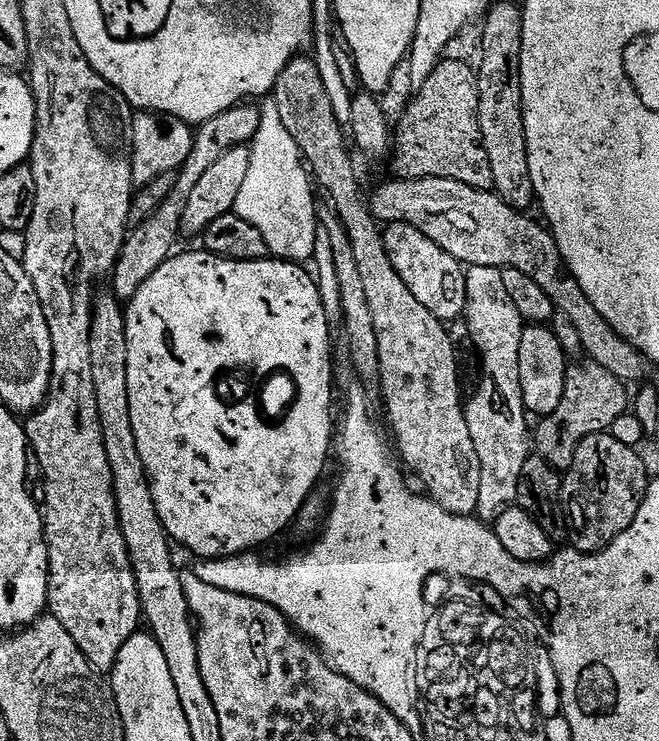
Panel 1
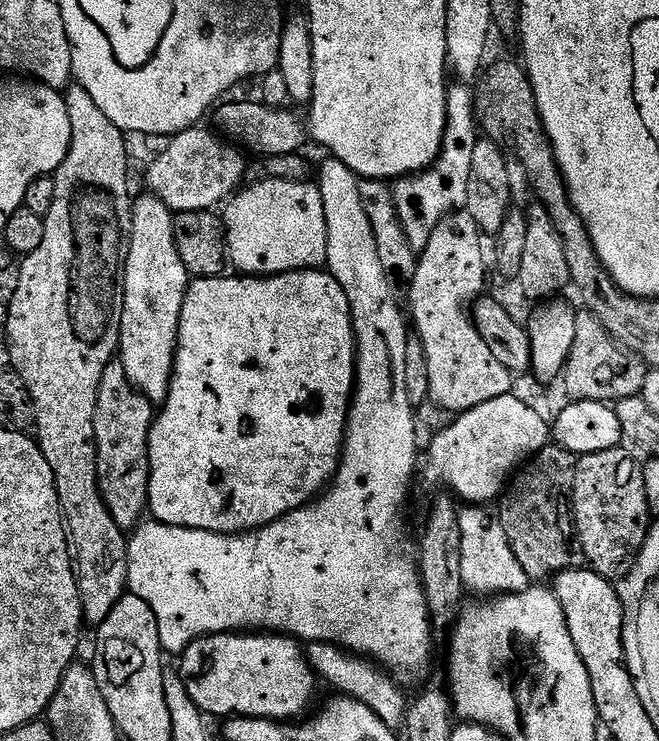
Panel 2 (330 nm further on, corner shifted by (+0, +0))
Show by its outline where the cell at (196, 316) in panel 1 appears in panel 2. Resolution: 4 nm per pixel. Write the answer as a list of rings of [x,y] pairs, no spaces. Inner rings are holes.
[[[304,268],[300,272],[280,272],[277,276],[225,274],[193,279],[182,302],[176,339],[176,361],[172,367],[168,396],[159,405],[148,435],[150,478],[147,511],[150,516],[152,512],[151,519],[172,528],[239,534],[263,528],[265,524],[280,520],[288,512],[315,500],[321,495],[322,489],[329,483],[340,463],[355,377],[356,332],[352,329],[350,302],[346,298],[346,290],[342,290],[331,272]]]

